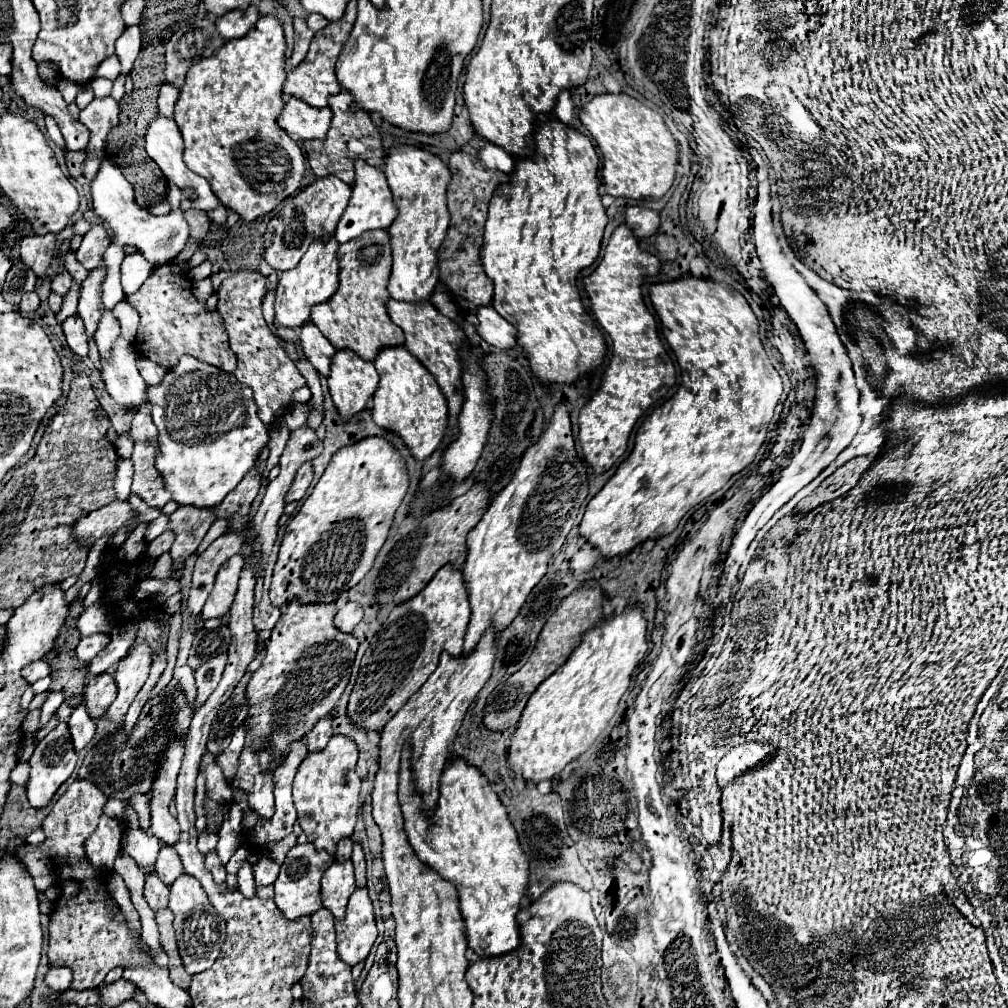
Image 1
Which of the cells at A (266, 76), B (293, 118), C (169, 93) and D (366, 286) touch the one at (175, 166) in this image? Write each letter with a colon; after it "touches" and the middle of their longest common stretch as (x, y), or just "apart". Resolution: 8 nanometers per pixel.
A: touches (190, 168)
B: apart
C: touches (165, 115)
D: apart

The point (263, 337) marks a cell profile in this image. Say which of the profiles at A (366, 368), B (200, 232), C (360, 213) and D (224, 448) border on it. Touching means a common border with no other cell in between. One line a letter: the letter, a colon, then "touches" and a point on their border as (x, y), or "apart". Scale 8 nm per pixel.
A: apart
B: apart
C: apart
D: touches (252, 399)

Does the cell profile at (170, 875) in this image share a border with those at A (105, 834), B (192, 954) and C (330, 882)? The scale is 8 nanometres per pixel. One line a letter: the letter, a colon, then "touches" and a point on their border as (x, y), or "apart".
A: apart
B: touches (176, 879)
C: apart

